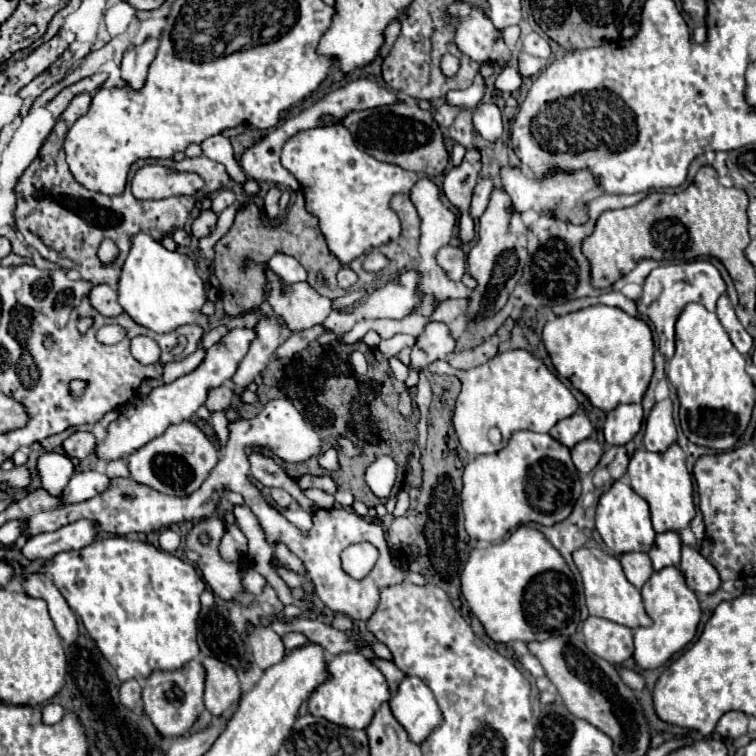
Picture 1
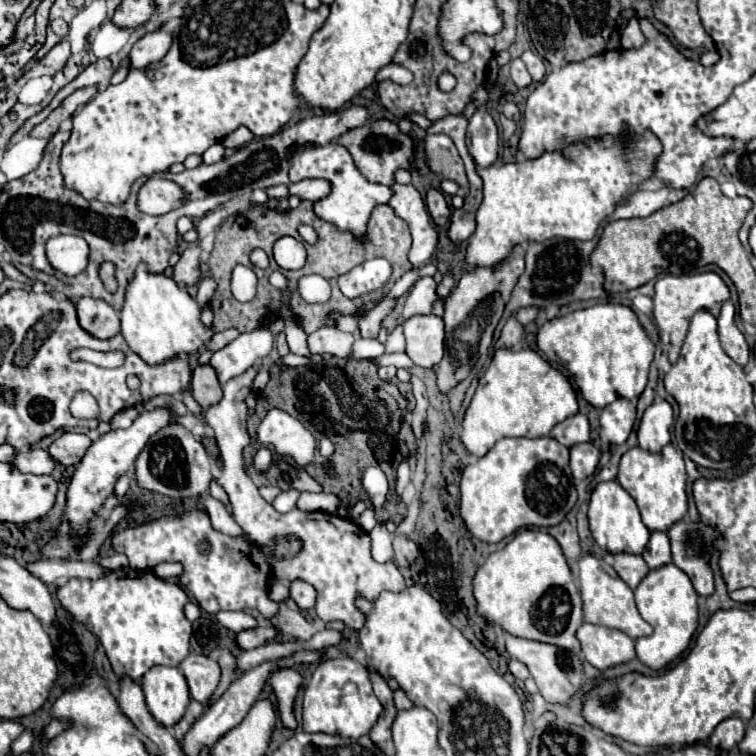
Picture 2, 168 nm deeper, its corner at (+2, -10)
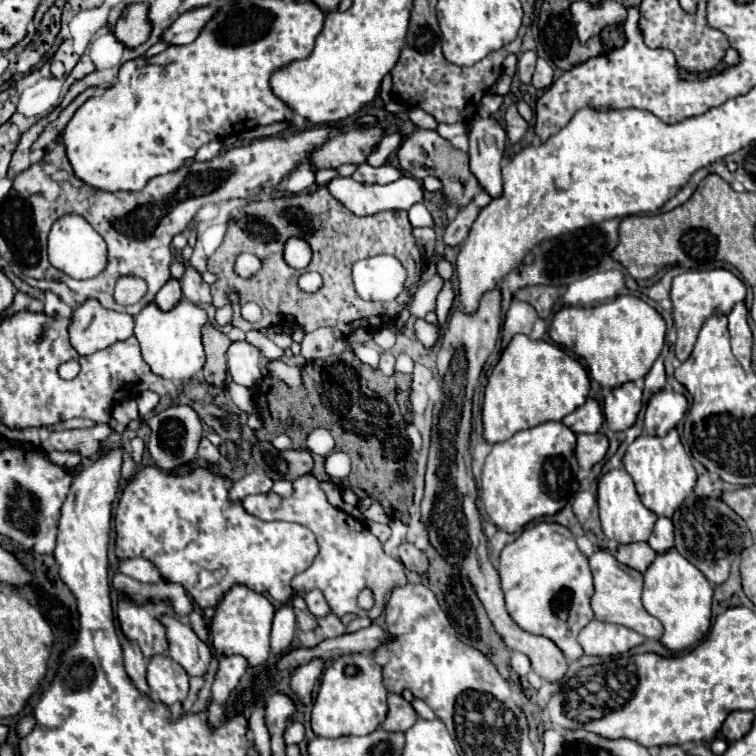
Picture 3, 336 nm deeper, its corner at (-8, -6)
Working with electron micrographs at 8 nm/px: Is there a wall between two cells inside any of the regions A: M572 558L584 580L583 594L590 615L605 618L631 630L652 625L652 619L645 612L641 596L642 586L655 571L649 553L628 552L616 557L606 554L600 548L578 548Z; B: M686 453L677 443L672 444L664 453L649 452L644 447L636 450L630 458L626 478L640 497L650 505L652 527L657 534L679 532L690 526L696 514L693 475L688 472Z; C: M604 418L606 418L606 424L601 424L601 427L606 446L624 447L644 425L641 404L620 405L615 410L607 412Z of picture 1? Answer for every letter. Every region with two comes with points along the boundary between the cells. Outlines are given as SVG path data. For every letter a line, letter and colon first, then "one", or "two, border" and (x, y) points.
A: two, border (619, 557), (623, 574), (640, 589)
B: one
C: one

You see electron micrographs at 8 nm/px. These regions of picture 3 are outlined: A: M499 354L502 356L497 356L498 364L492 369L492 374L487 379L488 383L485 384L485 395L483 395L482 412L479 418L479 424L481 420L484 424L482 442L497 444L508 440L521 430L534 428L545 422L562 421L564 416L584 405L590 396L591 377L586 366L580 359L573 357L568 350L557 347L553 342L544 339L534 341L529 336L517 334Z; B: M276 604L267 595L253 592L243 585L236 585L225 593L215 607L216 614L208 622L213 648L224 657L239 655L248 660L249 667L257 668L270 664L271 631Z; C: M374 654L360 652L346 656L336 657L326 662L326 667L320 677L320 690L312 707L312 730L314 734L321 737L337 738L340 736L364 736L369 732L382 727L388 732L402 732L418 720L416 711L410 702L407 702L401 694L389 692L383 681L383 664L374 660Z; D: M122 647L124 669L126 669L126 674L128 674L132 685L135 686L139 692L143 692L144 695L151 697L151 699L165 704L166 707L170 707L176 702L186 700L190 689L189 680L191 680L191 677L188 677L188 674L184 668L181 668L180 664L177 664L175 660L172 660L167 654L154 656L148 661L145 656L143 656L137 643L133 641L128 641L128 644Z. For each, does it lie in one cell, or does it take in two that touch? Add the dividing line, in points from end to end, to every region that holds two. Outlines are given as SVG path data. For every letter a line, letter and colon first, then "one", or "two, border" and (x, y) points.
A: one
B: one
C: two, border (389, 692), (386, 695), (387, 711), (381, 726)
D: two, border (148, 661), (146, 665), (146, 680), (151, 696)

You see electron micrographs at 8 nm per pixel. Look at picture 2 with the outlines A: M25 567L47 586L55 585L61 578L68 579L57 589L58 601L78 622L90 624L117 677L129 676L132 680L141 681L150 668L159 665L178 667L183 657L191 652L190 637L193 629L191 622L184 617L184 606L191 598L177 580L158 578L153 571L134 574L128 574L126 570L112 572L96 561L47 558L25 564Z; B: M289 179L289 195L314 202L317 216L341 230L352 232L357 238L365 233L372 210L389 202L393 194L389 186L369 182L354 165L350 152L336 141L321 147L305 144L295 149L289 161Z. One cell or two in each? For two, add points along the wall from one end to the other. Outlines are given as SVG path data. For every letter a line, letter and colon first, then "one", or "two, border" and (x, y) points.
A: two, border (111, 571), (97, 579), (78, 577), (68, 579)
B: two, border (290, 183), (306, 177), (325, 178), (331, 184), (329, 194), (314, 202)

